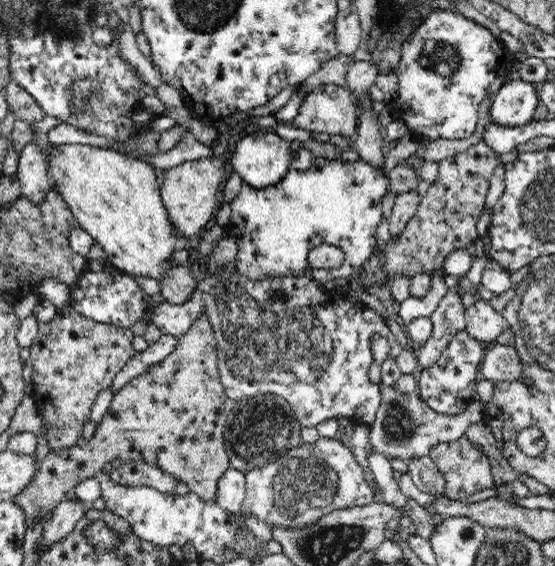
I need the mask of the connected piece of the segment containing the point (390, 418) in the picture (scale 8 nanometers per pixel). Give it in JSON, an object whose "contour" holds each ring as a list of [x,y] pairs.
{"contour":[[[395,386],[394,389],[384,387],[379,411],[374,422],[369,424],[369,445],[387,459],[400,458],[406,461],[408,458],[420,458],[428,455],[436,444],[454,442],[460,438],[472,423],[484,421],[484,411],[484,402],[476,399],[472,408],[459,415],[438,414],[424,404],[418,393],[407,395],[398,392]]]}

